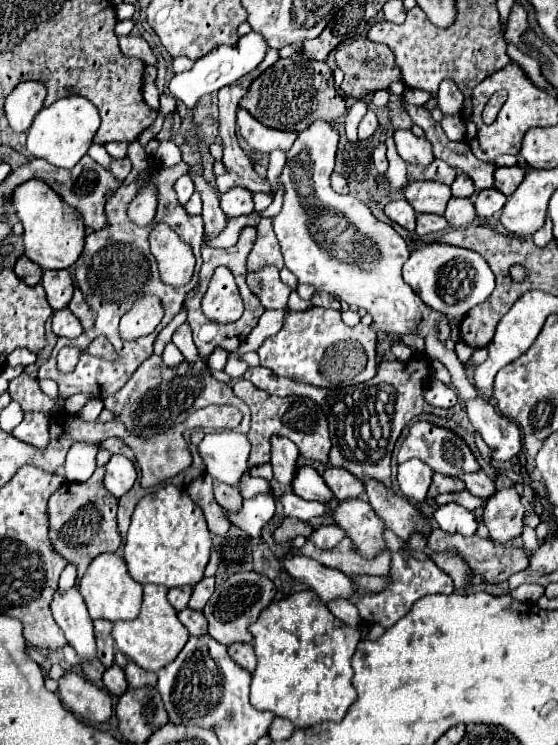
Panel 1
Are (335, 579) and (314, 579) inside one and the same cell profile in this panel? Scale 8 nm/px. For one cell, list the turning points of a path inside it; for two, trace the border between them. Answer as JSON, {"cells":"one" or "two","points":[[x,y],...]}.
{"cells":"one","points":[[324,586]]}

